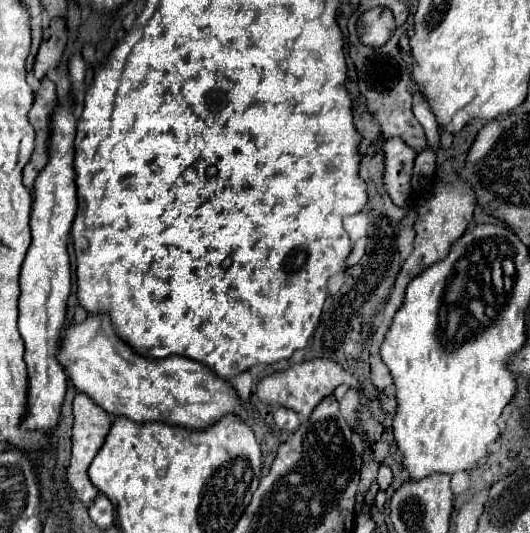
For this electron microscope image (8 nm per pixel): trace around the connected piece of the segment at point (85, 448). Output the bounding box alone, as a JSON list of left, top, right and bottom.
[68,394,112,504]

